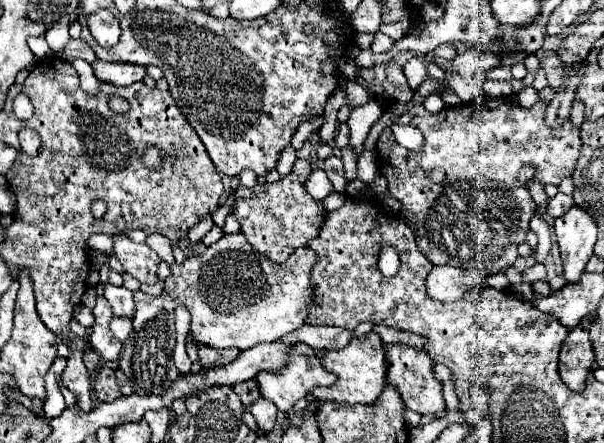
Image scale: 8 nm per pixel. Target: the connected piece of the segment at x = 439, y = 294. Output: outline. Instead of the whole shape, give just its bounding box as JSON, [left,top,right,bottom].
[427,267,487,303]

